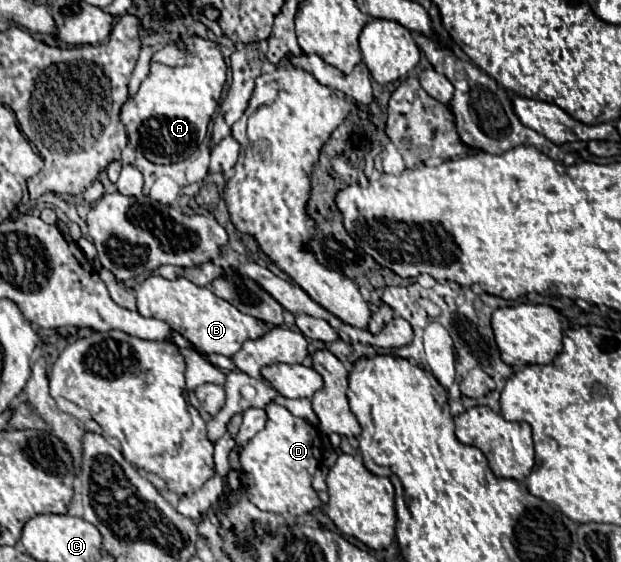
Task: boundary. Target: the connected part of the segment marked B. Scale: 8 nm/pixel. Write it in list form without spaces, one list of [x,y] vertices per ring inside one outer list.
[[[148,276],[136,290],[138,312],[148,316],[148,310],[154,318],[168,322],[178,334],[182,334],[196,350],[204,354],[222,354],[232,358],[246,340],[256,340],[266,330],[258,324],[256,318],[242,314],[230,302],[218,298],[210,288],[198,288],[184,276],[176,280],[166,280],[162,276]]]

